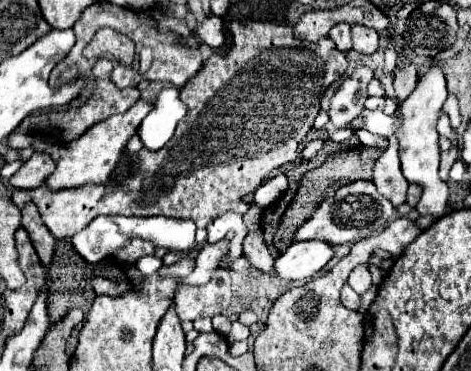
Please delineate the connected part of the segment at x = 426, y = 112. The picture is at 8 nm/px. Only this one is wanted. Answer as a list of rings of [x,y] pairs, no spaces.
[[[430,59],[426,65],[418,69],[418,83],[410,97],[402,103],[400,115],[402,115],[402,125],[394,127],[390,117],[384,115],[382,111],[371,111],[363,109],[360,117],[364,119],[364,129],[370,131],[372,135],[380,137],[390,137],[394,133],[400,141],[400,161],[402,161],[402,173],[408,183],[420,185],[422,196],[416,209],[420,215],[442,215],[446,209],[446,201],[449,201],[449,188],[440,177],[438,177],[438,165],[440,165],[440,147],[438,147],[438,131],[436,131],[436,117],[438,111],[442,109],[444,101],[448,97],[446,91],[446,81],[442,67],[436,59]]]

